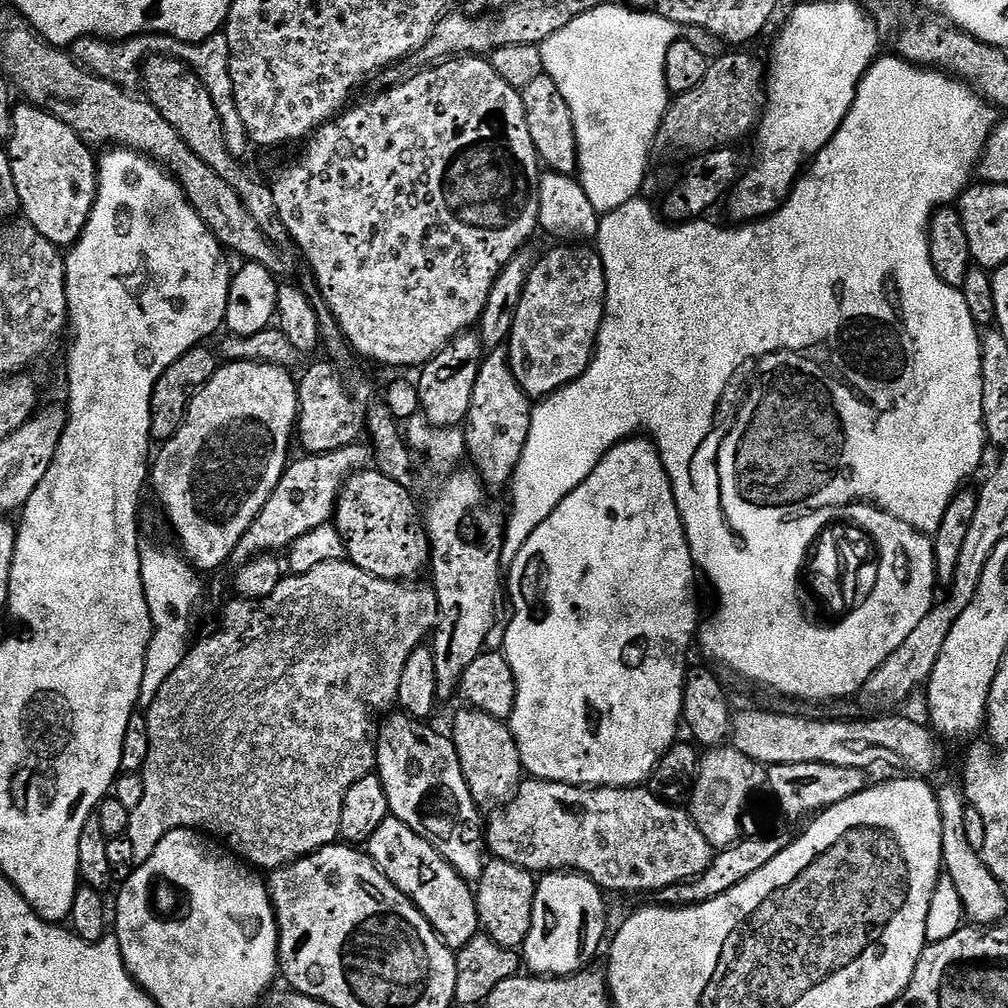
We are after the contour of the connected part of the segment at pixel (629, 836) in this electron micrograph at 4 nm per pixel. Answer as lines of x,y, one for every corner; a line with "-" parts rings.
528,778
517,788
516,793
507,804
497,807
492,817
486,820
486,848
497,860
505,860
519,868
533,874
547,874
550,872
563,872
571,870
579,872
582,876
589,876
601,889
612,892
652,892
659,894
662,889
669,888
675,884
684,884
687,880
694,880
696,877
712,865
714,849
706,838
702,838
702,830
692,820
691,815
683,807
669,804
668,801
660,799
655,792
644,786
634,788
597,788
595,786
581,786
579,784
559,784
549,780
538,780

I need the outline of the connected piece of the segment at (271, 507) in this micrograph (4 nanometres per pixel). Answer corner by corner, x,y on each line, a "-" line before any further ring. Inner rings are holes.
357,442
324,455
308,454
289,463
252,529
242,534
238,546
232,551
231,563
243,566
252,563
257,556
279,553
279,548
288,550
302,535
329,523
335,515
337,498
346,479
355,472
367,471
373,465
374,453
371,447
362,445

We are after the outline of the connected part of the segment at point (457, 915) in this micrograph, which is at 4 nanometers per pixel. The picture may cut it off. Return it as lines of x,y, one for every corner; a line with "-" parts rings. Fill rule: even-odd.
389,818
374,830
374,834
366,845
366,851
372,861
386,874
386,878
402,894
411,898
416,909
430,922
430,926
440,936
440,941
446,947
458,950
470,942
470,938
481,935
480,915
476,905
476,893
473,885
459,876
430,846
430,842
423,840
406,822

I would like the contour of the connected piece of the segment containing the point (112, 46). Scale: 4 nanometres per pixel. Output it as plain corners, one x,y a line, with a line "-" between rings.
223,31
214,33
200,44
187,44
173,36
132,36
129,40
101,40
99,36
84,36
70,45
71,56
86,71
98,78
106,78
106,82
114,82
125,90
135,89
135,84
137,87
141,83
142,65
146,57
155,52
171,54
196,71
206,90
210,90
210,94
216,98
216,109
222,118
226,146
230,146
230,154
241,158
247,157
250,141
246,126
242,126
242,118
238,115
234,82
230,82
230,42

